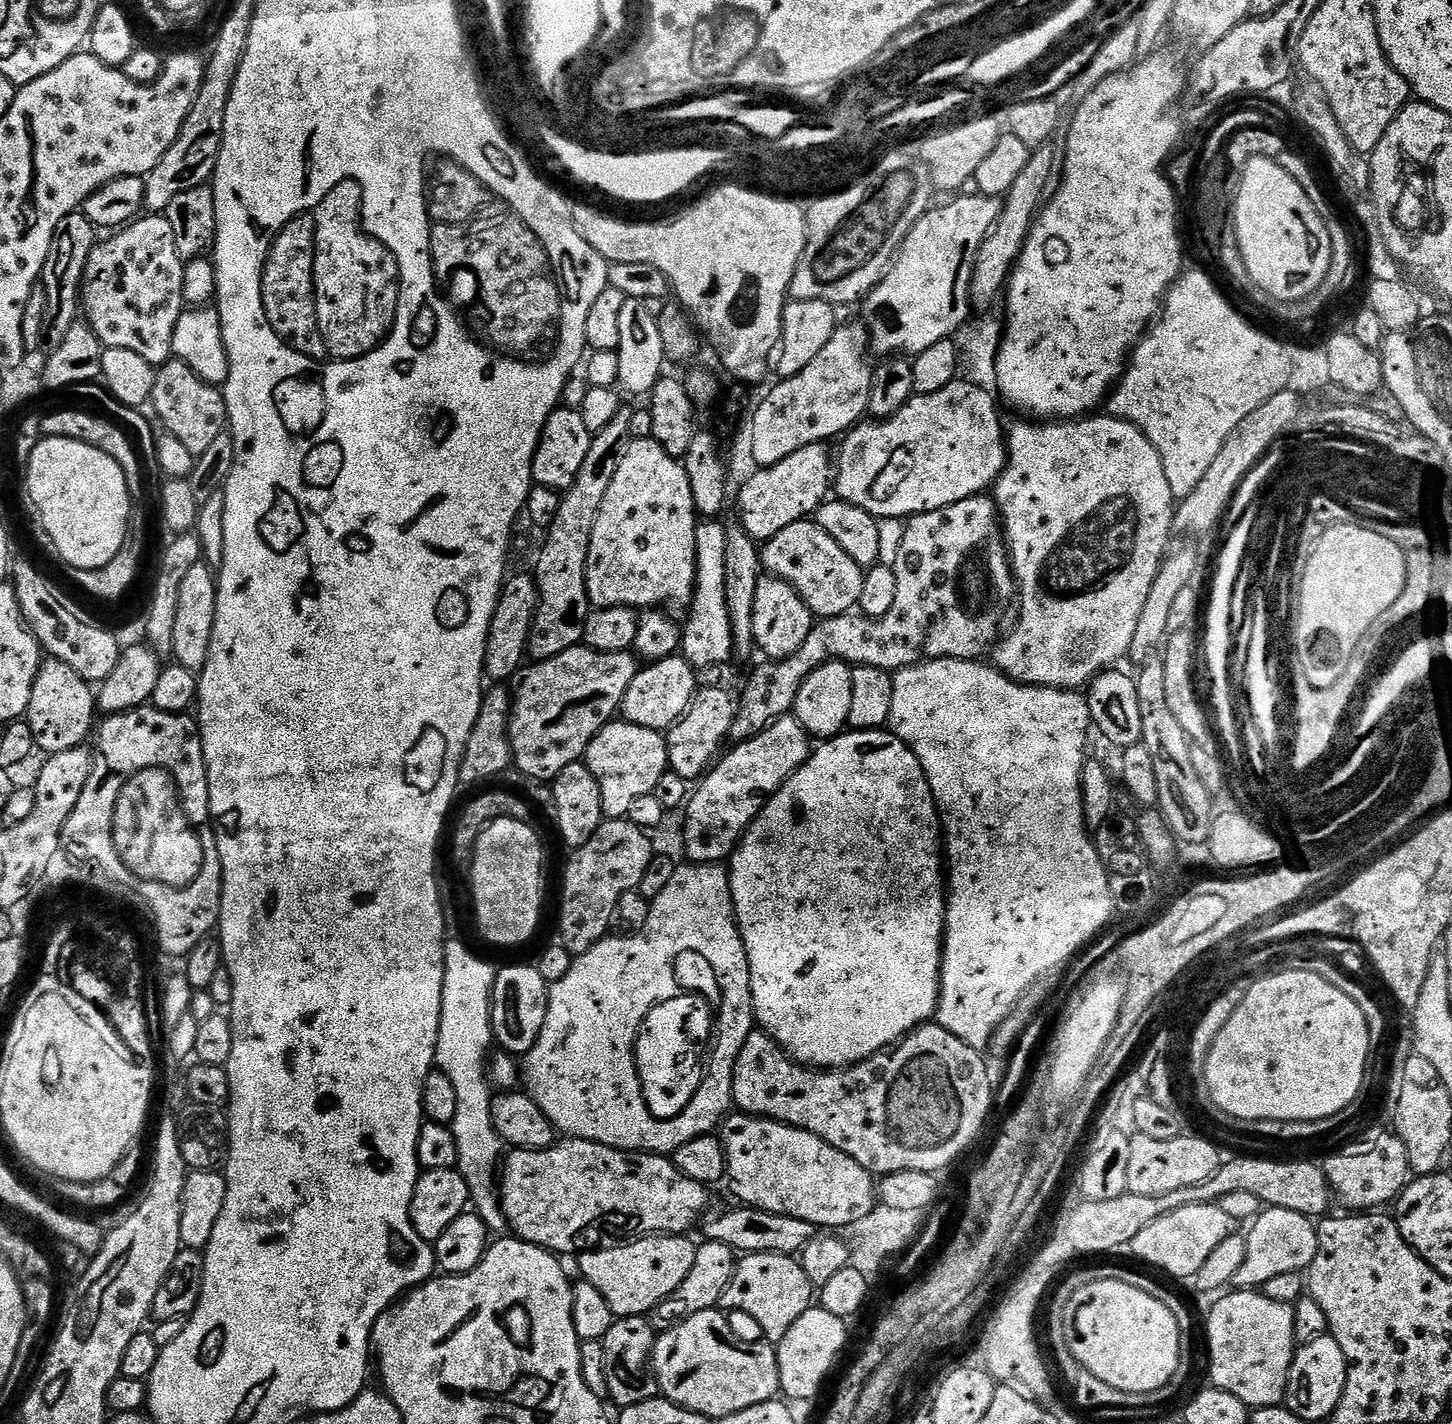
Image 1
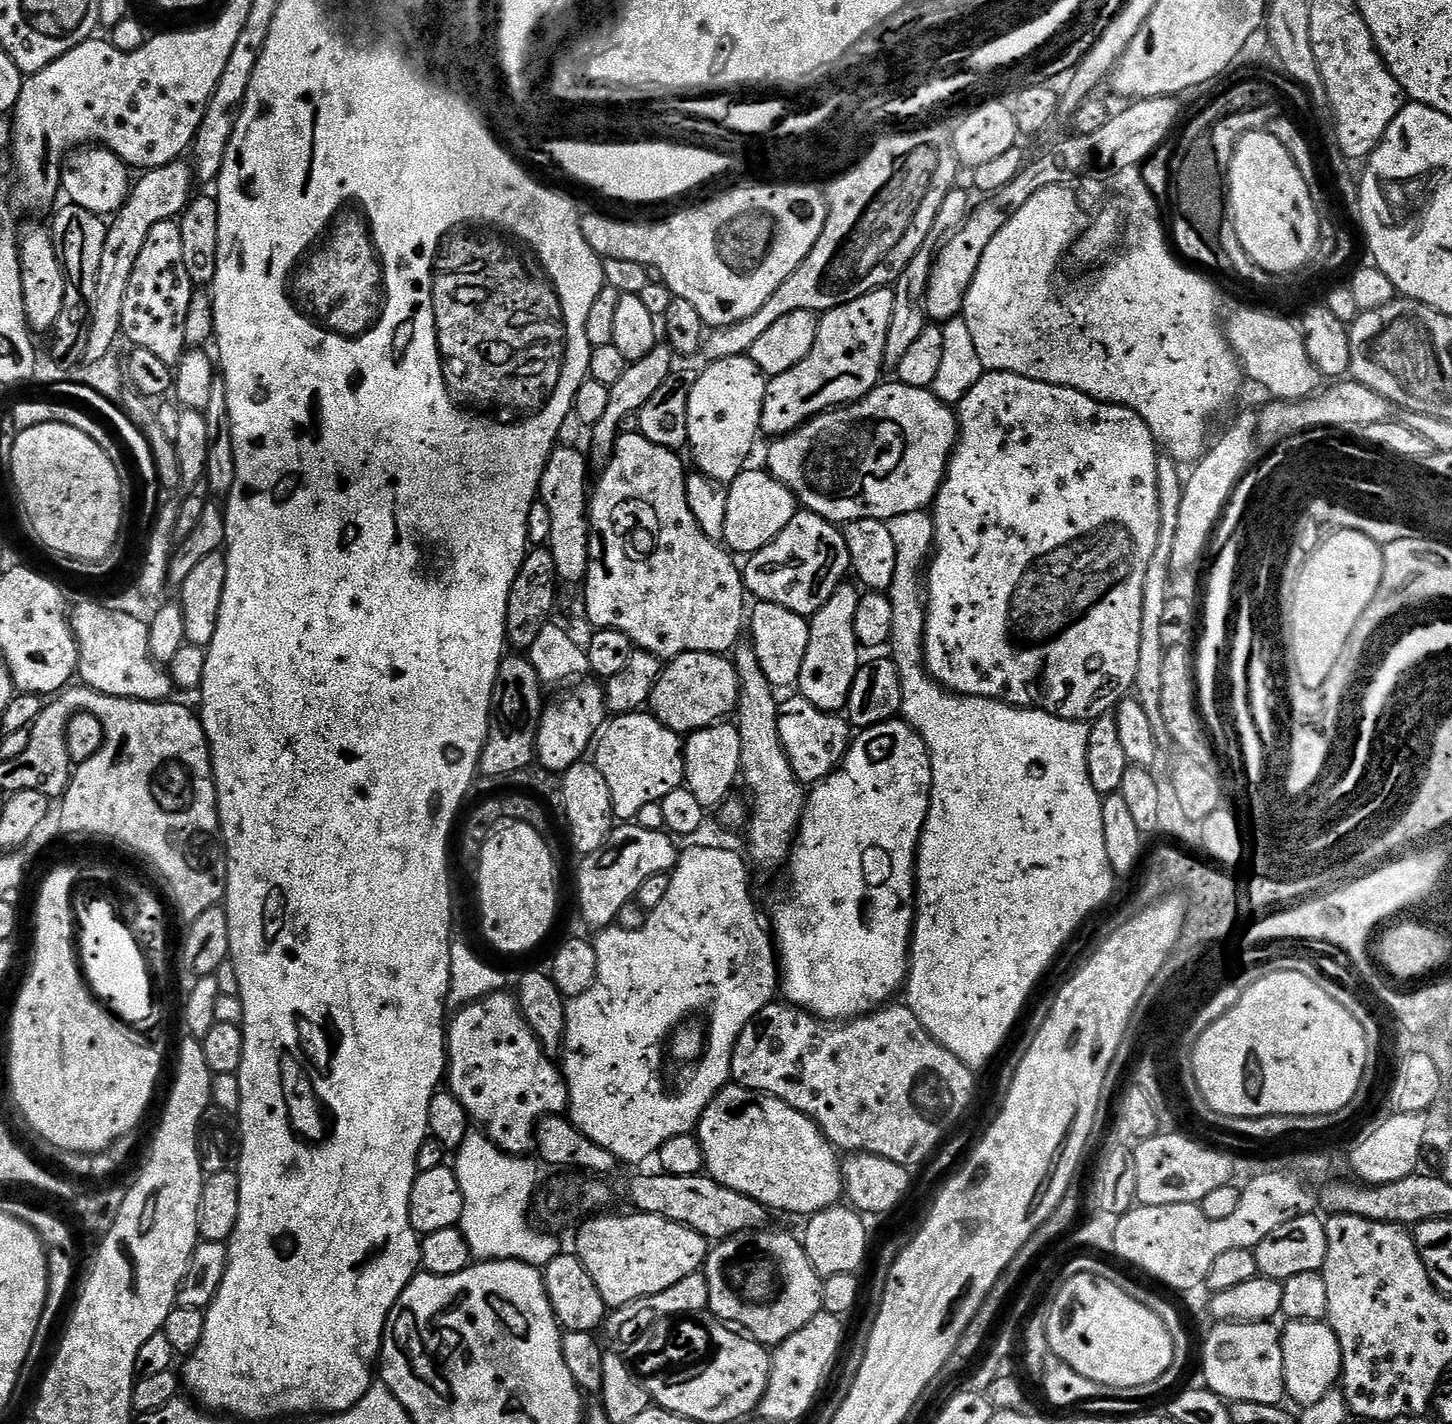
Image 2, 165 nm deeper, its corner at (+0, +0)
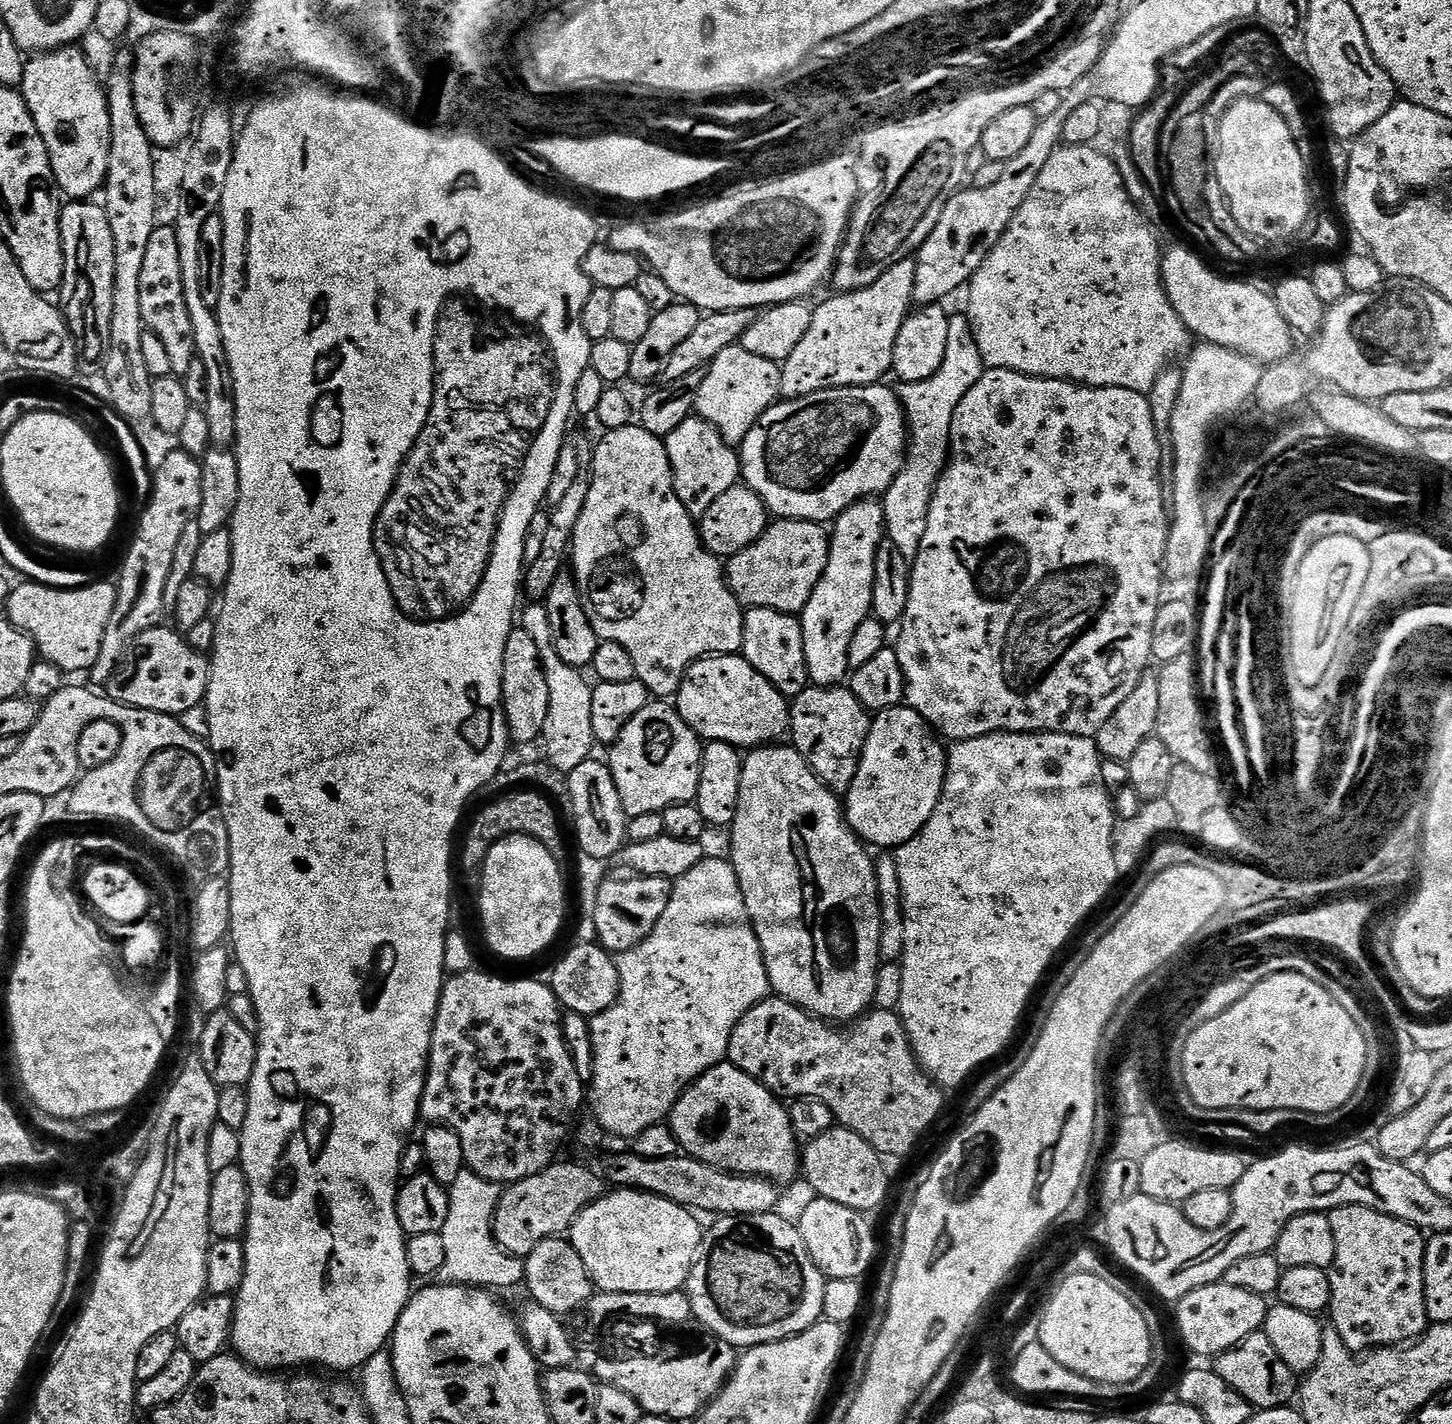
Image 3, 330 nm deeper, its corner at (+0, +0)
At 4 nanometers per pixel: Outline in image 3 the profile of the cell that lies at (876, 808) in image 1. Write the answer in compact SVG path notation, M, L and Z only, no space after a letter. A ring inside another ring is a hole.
M907 706L887 708L884 712L875 713L872 729L862 750L858 774L846 793L846 819L849 826L865 845L873 849L880 848L876 850L895 850L910 842L910 838L914 838L922 826L926 826L930 814L934 814L934 806L938 806L942 798L947 769L945 745L932 725L924 721L922 714Z

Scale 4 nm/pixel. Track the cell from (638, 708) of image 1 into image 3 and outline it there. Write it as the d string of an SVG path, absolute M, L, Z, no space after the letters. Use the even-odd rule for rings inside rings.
M743 654L706 656L703 660L695 660L682 678L682 686L676 691L674 707L686 726L693 728L701 741L726 742L741 750L763 748L766 744L783 741L783 736L785 739L790 732L789 697L781 694L766 678L762 678L762 674L750 666Z

